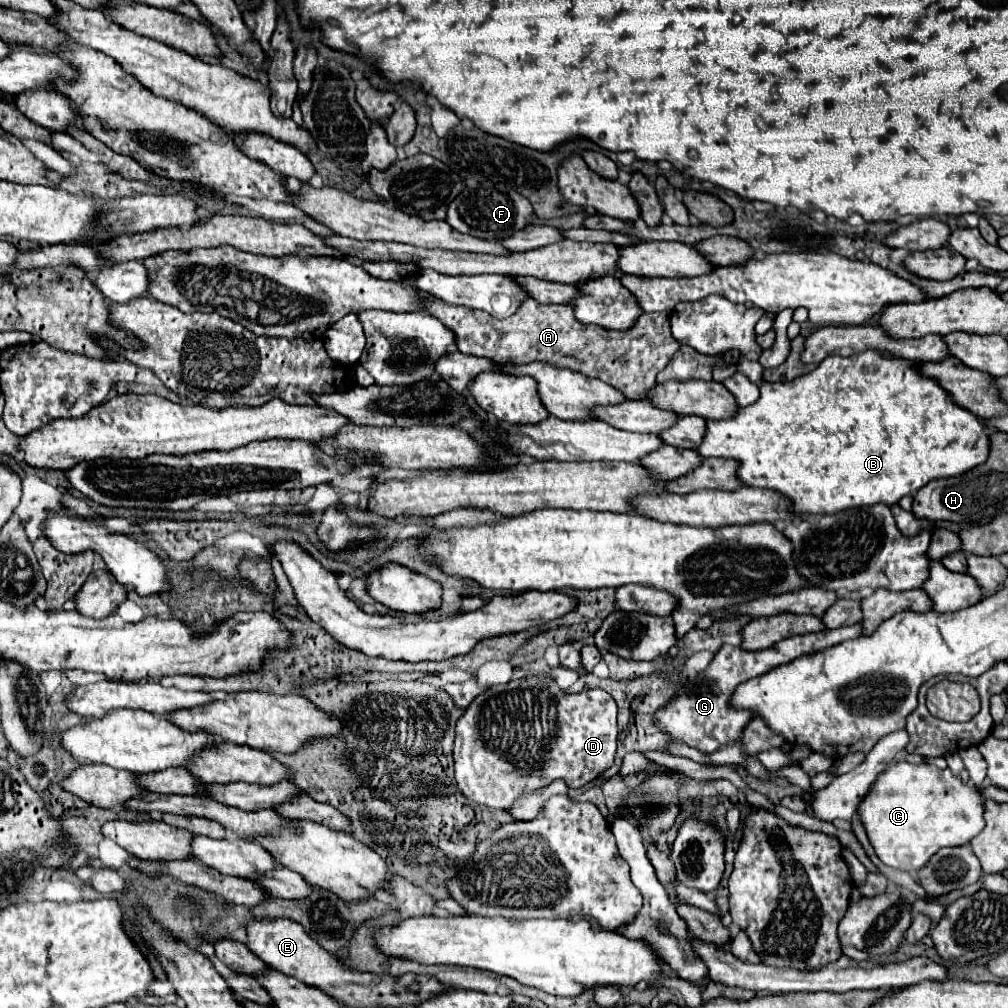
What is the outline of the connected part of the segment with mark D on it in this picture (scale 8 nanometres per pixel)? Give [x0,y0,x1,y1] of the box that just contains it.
[454,675,618,809]

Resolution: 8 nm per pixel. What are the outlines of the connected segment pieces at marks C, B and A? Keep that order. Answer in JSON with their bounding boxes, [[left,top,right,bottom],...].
[[856,761,984,869],[698,351,990,513],[426,299,680,399]]

